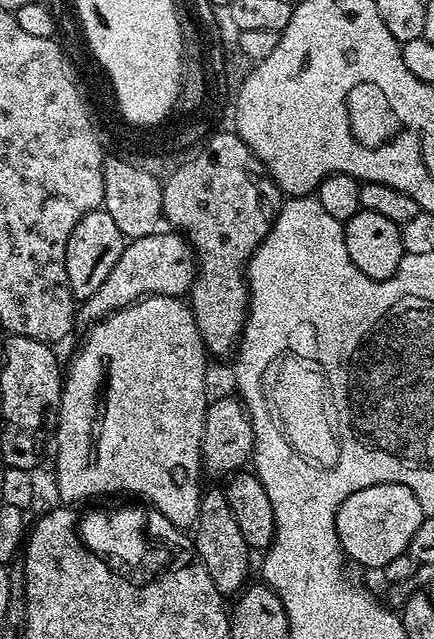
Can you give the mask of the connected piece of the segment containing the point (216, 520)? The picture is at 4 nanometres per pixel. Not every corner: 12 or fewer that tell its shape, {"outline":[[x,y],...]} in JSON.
{"outline":[[220,486],[202,494],[196,558],[215,589],[250,582],[251,548]]}

